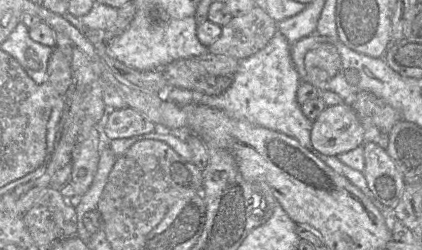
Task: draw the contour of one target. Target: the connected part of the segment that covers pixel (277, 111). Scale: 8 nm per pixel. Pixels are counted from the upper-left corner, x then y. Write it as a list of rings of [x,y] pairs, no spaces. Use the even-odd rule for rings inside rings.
[[[277,31],[264,49],[253,56],[240,60],[238,69],[233,74],[231,86],[221,95],[209,96],[177,87],[169,87],[166,91],[159,93],[180,106],[205,105],[213,107],[231,117],[293,137],[303,147],[311,151],[338,174],[346,177],[353,185],[370,197],[370,190],[363,172],[342,163],[337,156],[324,155],[313,148],[311,143],[313,121],[304,115],[301,109],[302,105],[297,101],[297,90],[301,80],[291,58],[291,45],[292,43]]]

